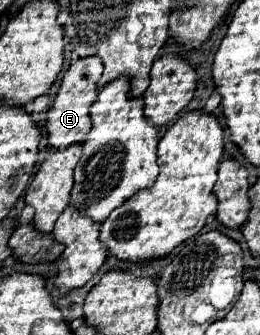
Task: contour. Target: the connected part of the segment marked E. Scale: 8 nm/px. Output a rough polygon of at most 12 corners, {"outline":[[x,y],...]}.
{"outline":[[98,57],[66,71],[48,109],[48,147],[82,143],[102,75]]}

